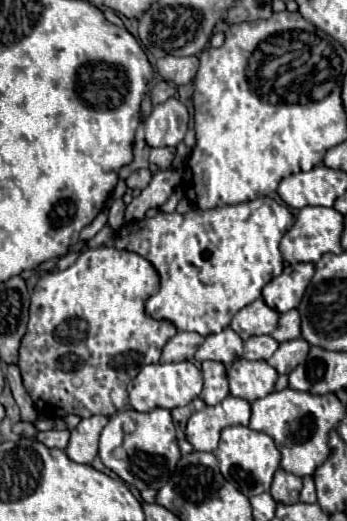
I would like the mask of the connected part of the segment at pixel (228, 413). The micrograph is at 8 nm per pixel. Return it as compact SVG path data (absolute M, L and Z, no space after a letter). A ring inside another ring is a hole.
M227 395L221 403L201 409L187 423L187 441L197 451L215 451L219 433L231 425L249 425L251 405L245 399Z

